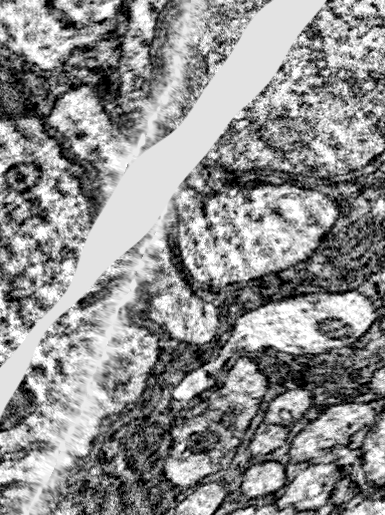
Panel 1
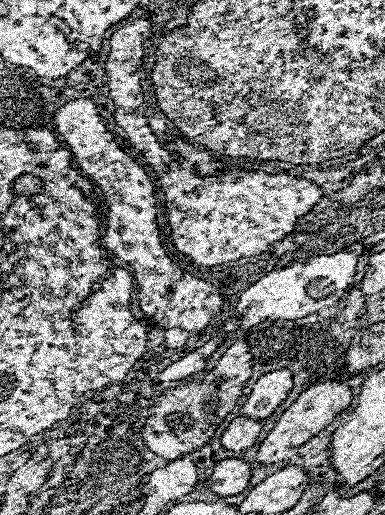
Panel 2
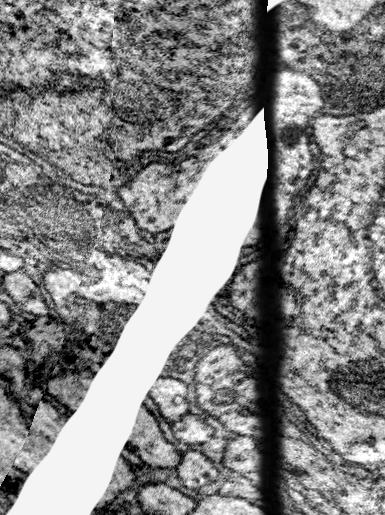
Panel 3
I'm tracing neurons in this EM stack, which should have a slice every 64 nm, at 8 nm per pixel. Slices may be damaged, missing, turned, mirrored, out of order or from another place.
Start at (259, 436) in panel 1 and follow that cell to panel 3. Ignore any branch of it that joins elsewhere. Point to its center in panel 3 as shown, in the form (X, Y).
(188, 429)

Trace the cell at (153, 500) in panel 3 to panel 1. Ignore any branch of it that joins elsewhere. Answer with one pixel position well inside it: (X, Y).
(310, 489)

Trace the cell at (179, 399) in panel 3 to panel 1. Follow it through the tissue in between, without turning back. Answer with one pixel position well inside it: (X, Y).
(287, 410)

